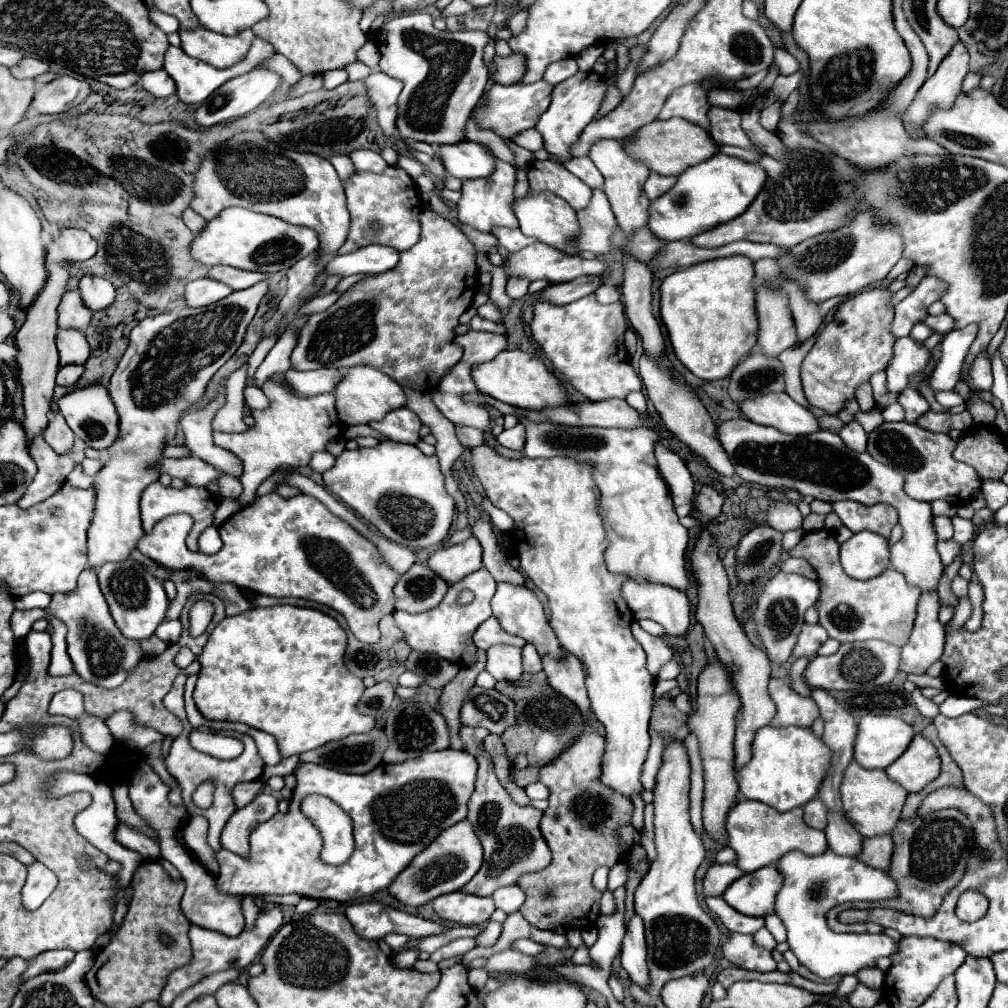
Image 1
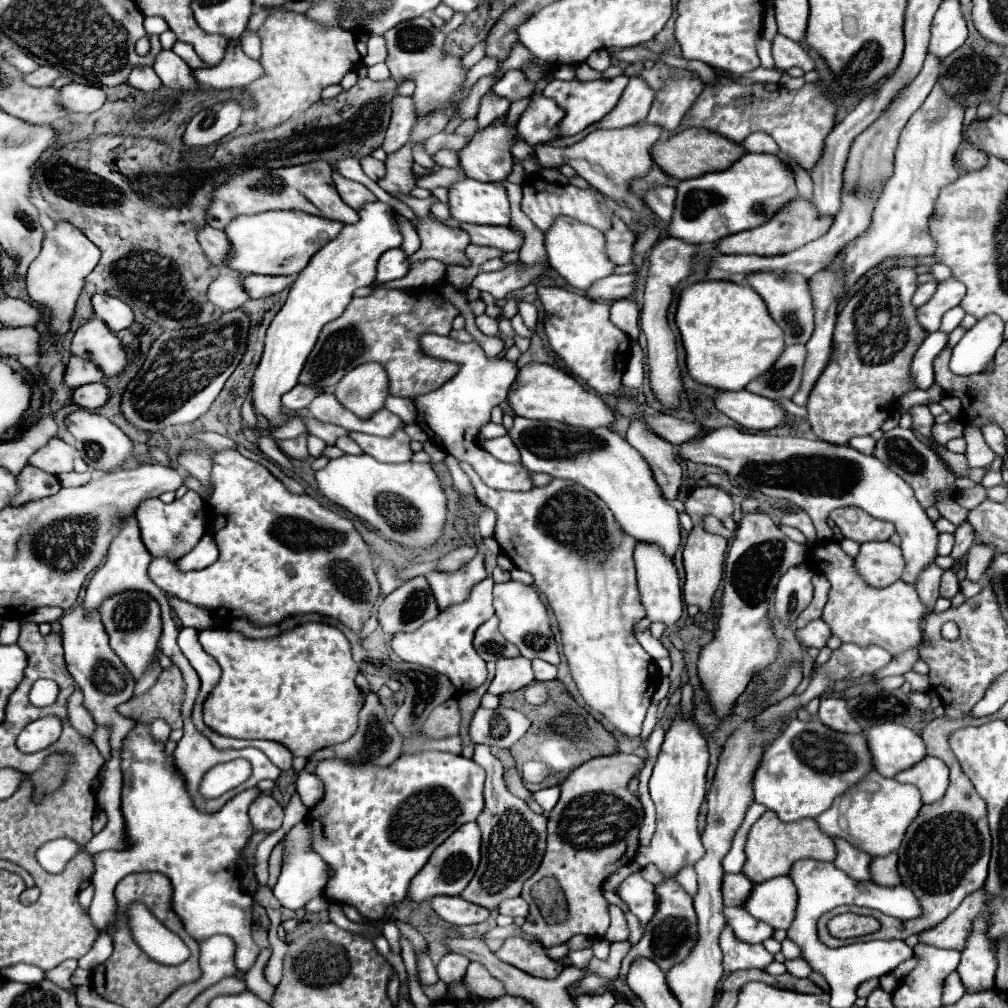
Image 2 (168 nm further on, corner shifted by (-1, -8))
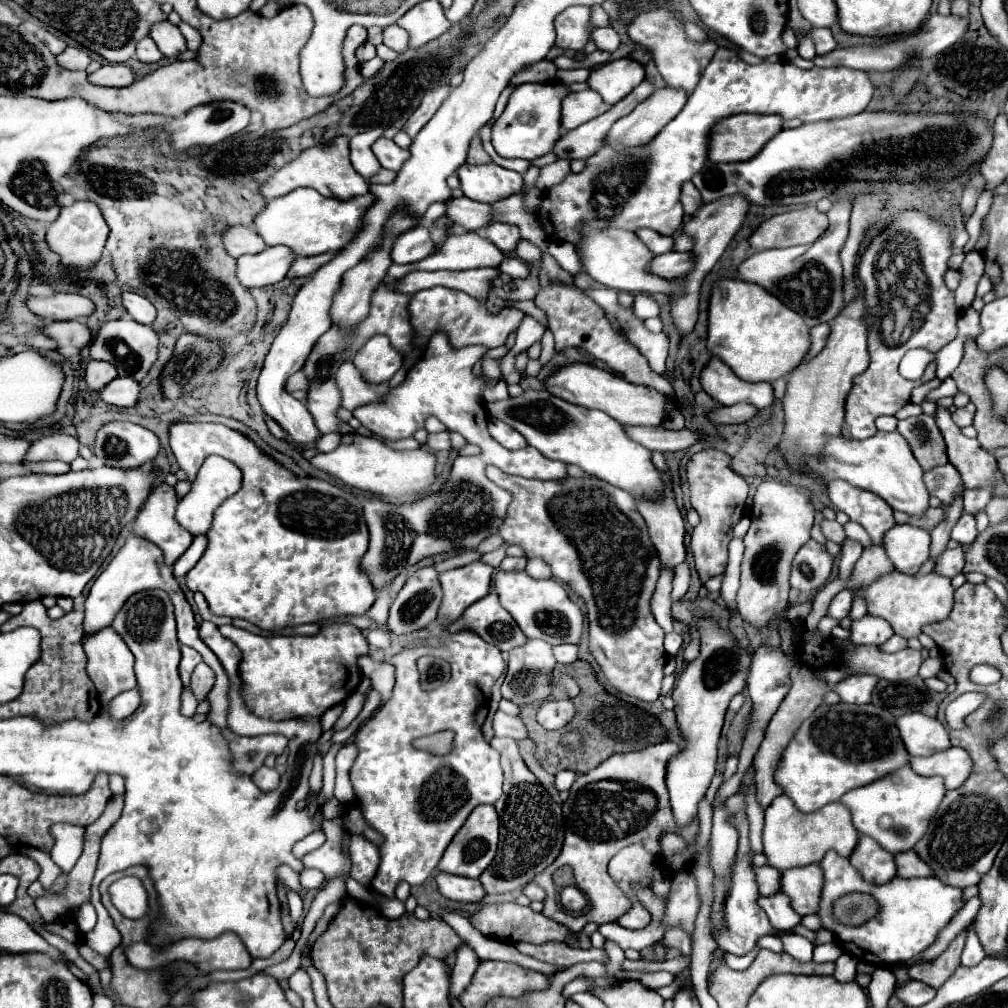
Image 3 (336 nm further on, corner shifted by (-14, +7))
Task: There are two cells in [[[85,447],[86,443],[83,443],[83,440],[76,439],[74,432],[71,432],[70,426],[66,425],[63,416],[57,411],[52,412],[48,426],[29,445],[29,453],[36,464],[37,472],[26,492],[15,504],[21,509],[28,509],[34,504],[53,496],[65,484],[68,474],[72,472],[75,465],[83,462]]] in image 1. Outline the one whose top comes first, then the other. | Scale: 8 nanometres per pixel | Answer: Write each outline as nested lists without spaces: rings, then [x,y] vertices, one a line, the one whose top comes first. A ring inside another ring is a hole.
[[[57,411],[52,412],[48,426],[41,433],[43,439],[58,455],[69,455],[75,441],[74,432],[66,425],[63,416]]]
[[[42,435],[34,438],[29,445],[29,453],[36,464],[37,472],[26,492],[15,504],[21,509],[28,509],[53,496],[65,484],[75,465],[83,462],[85,447],[86,443],[77,439],[69,455],[58,455]]]

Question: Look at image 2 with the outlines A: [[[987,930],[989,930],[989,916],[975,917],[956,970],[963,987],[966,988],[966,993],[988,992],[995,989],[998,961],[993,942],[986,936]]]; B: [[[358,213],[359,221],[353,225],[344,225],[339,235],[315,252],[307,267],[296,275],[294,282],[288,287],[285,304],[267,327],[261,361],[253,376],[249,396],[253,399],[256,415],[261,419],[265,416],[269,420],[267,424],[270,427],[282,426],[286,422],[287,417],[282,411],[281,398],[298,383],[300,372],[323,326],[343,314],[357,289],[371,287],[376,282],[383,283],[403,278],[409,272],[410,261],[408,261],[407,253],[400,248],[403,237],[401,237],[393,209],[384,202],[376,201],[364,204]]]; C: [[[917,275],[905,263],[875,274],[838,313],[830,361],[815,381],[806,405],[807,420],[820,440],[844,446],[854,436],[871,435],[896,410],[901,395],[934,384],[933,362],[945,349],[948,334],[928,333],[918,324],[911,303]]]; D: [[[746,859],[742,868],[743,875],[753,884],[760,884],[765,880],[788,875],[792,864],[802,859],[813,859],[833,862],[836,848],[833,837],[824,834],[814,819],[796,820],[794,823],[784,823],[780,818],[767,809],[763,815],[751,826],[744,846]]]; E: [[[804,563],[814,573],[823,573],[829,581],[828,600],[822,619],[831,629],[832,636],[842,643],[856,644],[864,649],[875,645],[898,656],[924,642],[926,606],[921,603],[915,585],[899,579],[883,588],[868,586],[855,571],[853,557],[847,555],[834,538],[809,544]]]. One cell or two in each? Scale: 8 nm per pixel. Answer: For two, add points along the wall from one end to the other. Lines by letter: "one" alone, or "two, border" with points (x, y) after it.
A: one
B: two, border (399, 247), (387, 249), (378, 258), (375, 267), (376, 281)
C: two, border (928, 333), (914, 352), (909, 364), (909, 382), (914, 387)
D: one
E: one

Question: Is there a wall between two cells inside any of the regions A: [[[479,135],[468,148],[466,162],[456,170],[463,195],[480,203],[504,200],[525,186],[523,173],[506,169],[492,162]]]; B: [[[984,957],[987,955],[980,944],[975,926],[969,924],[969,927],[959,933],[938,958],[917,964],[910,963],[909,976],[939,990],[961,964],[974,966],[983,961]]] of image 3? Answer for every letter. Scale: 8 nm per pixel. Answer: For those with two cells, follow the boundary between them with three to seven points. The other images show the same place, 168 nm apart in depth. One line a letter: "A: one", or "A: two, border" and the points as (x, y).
A: two, border (464, 162), (472, 164), (491, 162)
B: two, border (966, 930), (960, 956), (961, 963)

